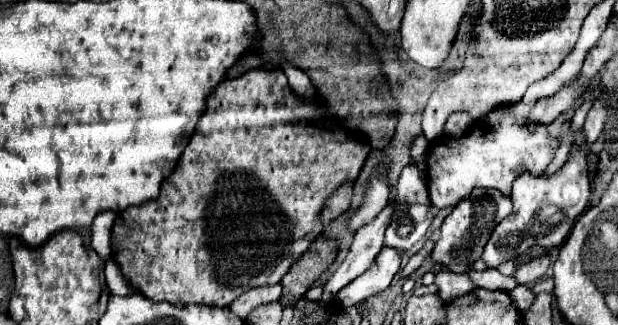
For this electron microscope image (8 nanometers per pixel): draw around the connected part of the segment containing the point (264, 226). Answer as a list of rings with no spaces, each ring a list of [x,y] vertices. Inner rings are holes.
[[[250,69],[242,73],[236,79],[222,81],[212,95],[206,99],[206,111],[204,115],[204,127],[194,131],[190,137],[184,153],[176,161],[174,171],[162,181],[160,187],[160,197],[152,199],[148,203],[142,203],[138,207],[128,209],[118,215],[114,227],[112,227],[112,259],[120,267],[124,279],[130,283],[130,287],[136,293],[142,293],[144,297],[152,301],[170,301],[174,305],[208,305],[208,307],[228,307],[238,295],[252,287],[262,287],[262,285],[276,285],[280,279],[286,275],[290,265],[312,245],[312,241],[322,233],[322,223],[318,219],[320,209],[324,207],[324,201],[332,195],[332,191],[344,183],[344,181],[354,181],[360,173],[360,167],[370,151],[370,143],[362,135],[346,135],[342,127],[310,127],[310,119],[286,119],[288,111],[294,111],[294,107],[300,107],[302,101],[292,93],[288,87],[286,75],[282,69]]]

